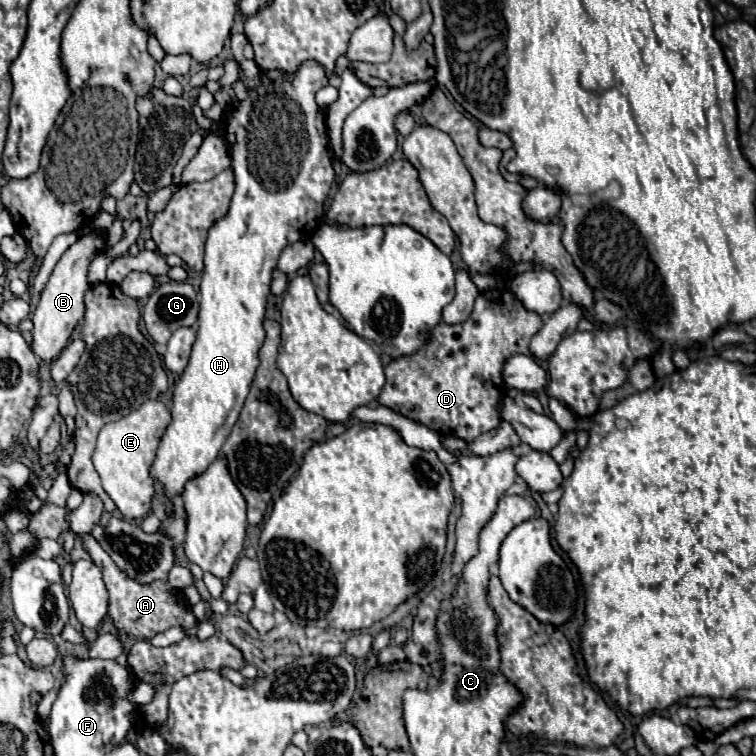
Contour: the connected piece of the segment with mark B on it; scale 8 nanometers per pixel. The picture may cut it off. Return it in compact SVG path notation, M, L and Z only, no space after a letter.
M92 229L90 233L84 233L60 257L60 261L56 263L54 271L50 273L50 277L48 277L42 293L40 293L40 303L38 303L34 317L32 317L32 323L34 323L32 349L44 363L54 361L54 357L58 357L58 353L62 353L62 349L66 347L68 337L72 335L76 323L84 317L84 311L86 311L84 293L90 289L88 265L100 253L100 249L106 249L106 233L96 231L96 229Z

